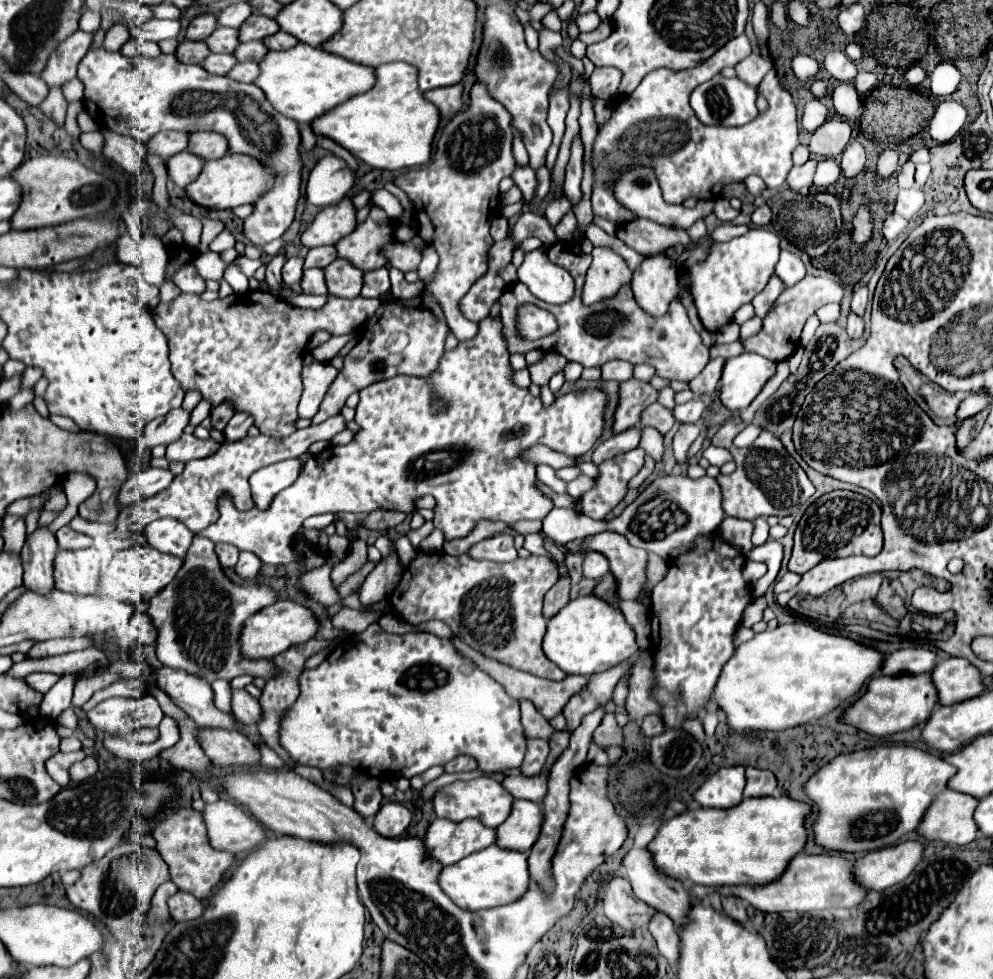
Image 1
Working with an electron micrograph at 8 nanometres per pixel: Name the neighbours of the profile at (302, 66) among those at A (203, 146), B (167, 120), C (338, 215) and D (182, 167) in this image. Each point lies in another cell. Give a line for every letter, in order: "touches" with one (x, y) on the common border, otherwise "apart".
A: apart
B: touches (274, 107)
C: apart
D: apart

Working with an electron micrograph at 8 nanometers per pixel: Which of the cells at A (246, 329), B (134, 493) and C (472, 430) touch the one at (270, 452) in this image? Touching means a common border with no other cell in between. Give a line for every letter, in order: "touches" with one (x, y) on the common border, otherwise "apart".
A: touches (278, 437)
B: touches (156, 493)
C: touches (218, 510)

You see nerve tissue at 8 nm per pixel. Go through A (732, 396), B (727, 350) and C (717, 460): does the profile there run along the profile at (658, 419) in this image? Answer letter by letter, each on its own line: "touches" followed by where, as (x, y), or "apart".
A: apart
B: apart
C: apart

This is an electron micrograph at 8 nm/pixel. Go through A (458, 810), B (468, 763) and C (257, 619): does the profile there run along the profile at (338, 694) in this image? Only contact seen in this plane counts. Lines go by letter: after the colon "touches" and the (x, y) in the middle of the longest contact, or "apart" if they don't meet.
A: touches (487, 773)
B: touches (465, 754)
C: apart

